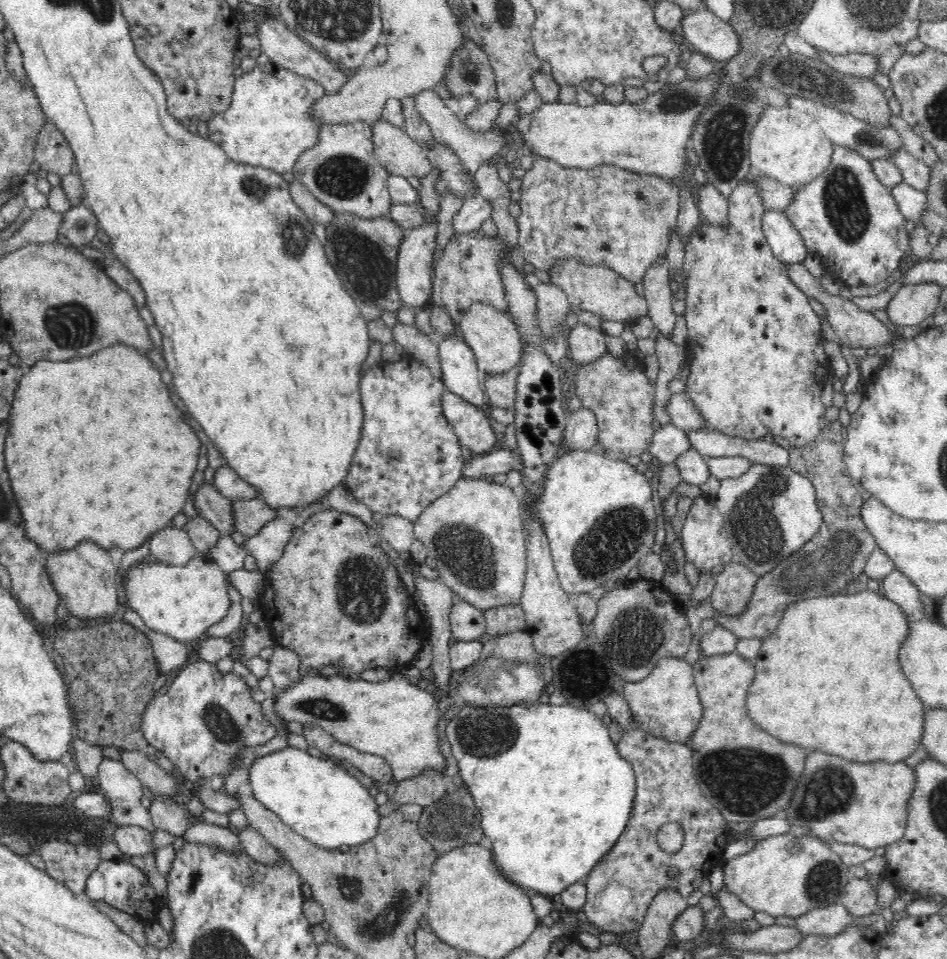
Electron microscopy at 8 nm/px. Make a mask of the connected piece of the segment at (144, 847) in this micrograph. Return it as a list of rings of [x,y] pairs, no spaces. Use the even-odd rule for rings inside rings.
[[[118,826],[114,838],[120,852],[126,856],[144,856],[156,852],[151,832],[140,826]]]

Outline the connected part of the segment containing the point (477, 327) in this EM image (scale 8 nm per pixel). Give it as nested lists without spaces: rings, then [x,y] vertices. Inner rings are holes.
[[[474,303],[462,314],[457,325],[463,342],[467,344],[475,356],[477,367],[483,376],[508,372],[520,362],[522,355],[521,335],[505,311],[496,310],[492,305]]]

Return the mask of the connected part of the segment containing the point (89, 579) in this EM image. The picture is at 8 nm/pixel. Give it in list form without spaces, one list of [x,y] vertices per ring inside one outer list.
[[[92,542],[80,544],[72,551],[58,552],[48,555],[45,570],[56,594],[69,614],[93,622],[106,621],[118,608],[118,571],[111,560],[111,554]]]

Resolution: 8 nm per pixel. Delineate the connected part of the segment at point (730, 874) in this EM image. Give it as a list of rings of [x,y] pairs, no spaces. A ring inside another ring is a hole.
[[[793,831],[769,836],[758,841],[749,853],[721,863],[726,892],[737,896],[755,912],[795,919],[814,908],[840,903],[852,876],[848,866],[825,841],[813,835],[797,835]]]

